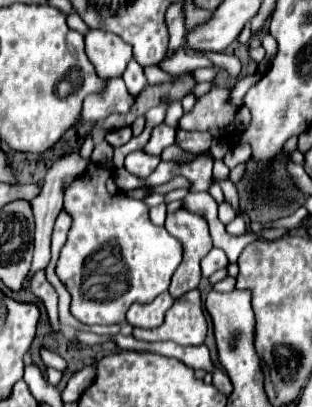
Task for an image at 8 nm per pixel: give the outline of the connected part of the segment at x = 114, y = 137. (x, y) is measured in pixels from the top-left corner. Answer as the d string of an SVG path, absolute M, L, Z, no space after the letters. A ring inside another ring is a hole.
M123 127L115 131L111 131L106 135L106 140L114 148L126 144L133 137L130 127Z

